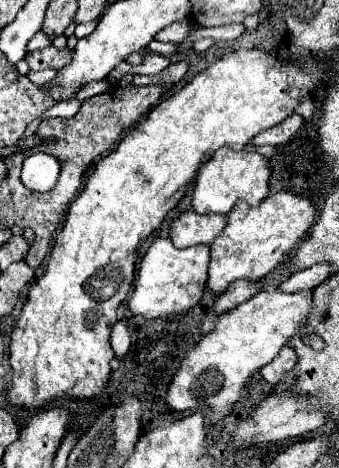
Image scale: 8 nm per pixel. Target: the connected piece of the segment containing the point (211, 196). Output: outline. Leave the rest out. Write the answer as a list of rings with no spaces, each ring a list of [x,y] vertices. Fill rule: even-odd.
[[[219,148],[213,158],[201,166],[195,192],[193,192],[193,210],[199,214],[229,214],[237,200],[245,200],[251,206],[257,206],[269,194],[269,164],[267,158],[259,152],[249,150],[233,150],[233,148]]]

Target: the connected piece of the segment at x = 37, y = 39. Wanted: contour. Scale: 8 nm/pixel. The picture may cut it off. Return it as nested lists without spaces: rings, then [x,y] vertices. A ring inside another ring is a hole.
[[[37,32],[31,40],[29,40],[29,44],[27,44],[27,50],[29,52],[33,52],[33,50],[39,50],[39,48],[43,48],[43,46],[49,46],[51,44],[51,40],[49,40],[49,36],[45,34],[45,32]]]

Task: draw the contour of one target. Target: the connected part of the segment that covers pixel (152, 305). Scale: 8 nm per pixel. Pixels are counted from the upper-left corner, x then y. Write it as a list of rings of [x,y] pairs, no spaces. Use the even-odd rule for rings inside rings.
[[[161,236],[153,240],[147,254],[141,260],[135,290],[129,298],[129,310],[143,318],[159,318],[177,312],[185,312],[195,306],[207,286],[207,268],[209,268],[209,246],[197,244],[189,248],[175,248],[171,236]]]

